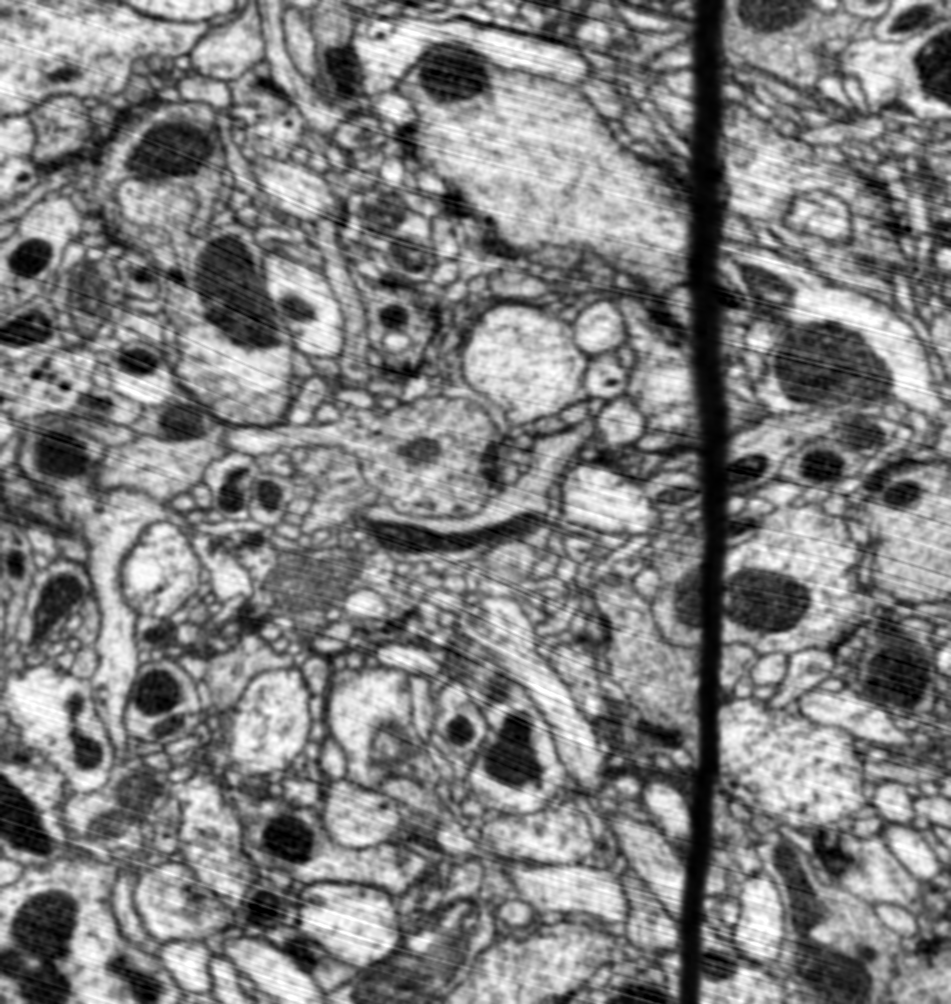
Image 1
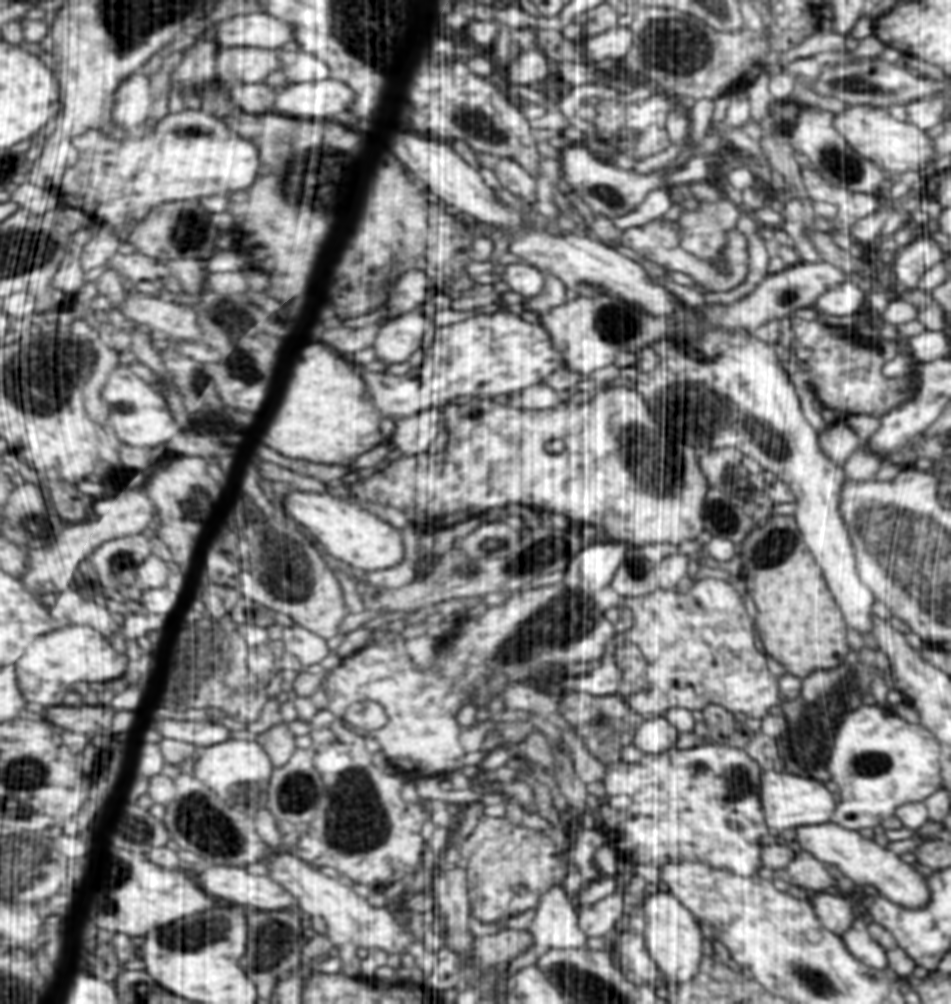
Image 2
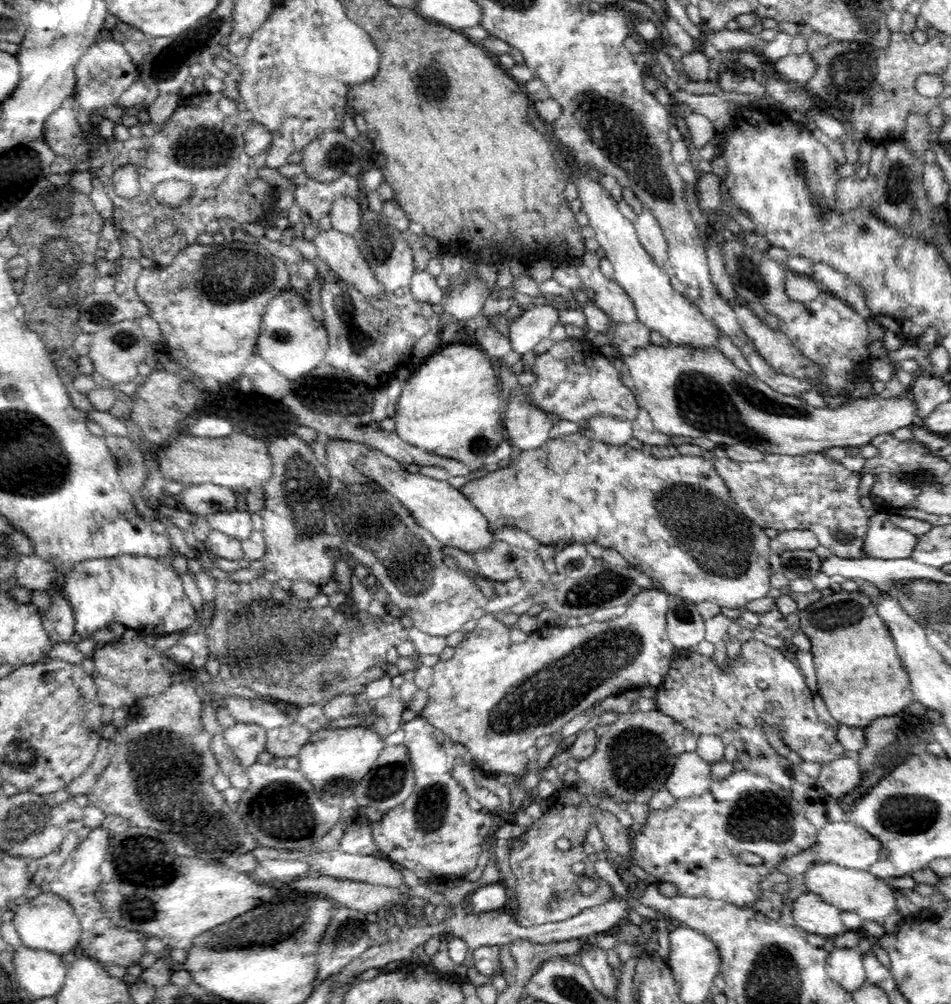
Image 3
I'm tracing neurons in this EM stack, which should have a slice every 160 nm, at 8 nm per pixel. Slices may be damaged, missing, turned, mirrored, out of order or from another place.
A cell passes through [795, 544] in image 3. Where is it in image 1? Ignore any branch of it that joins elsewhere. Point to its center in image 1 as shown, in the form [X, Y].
[735, 466]

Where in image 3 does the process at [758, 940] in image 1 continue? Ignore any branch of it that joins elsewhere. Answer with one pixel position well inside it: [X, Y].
[694, 960]

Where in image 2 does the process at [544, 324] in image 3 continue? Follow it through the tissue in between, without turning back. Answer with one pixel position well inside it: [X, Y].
[399, 338]

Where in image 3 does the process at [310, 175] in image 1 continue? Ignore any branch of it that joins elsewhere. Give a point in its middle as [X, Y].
[343, 256]

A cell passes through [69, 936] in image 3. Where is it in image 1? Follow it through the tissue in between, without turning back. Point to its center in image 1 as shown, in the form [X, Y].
[175, 907]

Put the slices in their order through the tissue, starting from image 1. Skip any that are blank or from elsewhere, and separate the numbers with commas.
1, 2, 3

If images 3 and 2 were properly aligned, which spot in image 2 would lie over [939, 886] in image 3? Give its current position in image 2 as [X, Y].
[915, 828]

